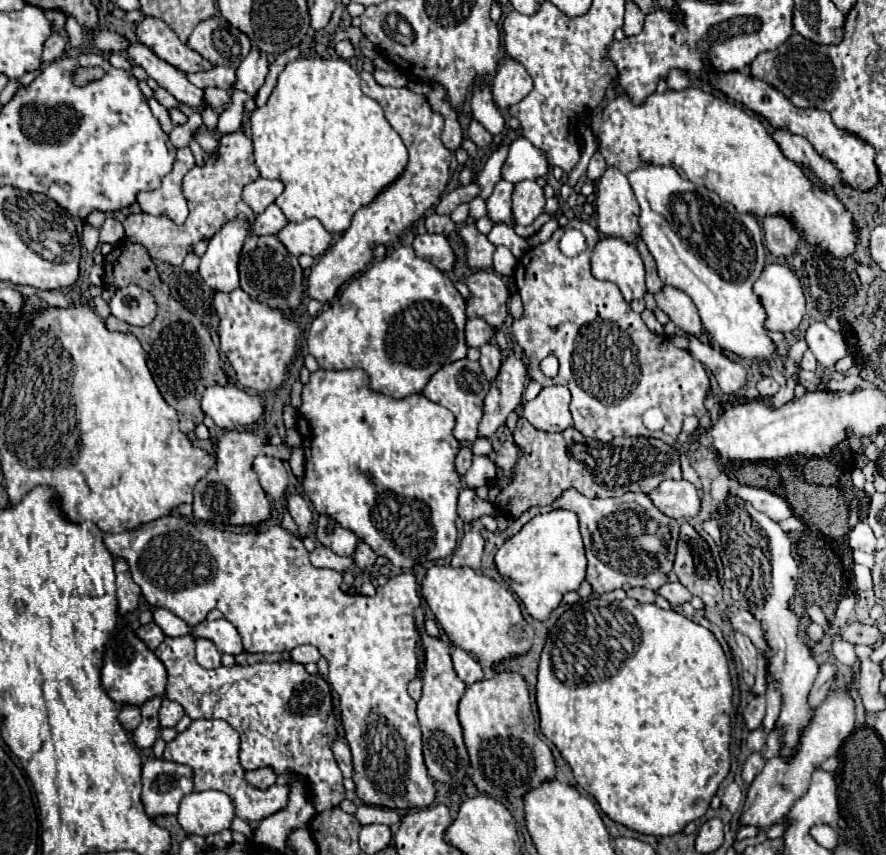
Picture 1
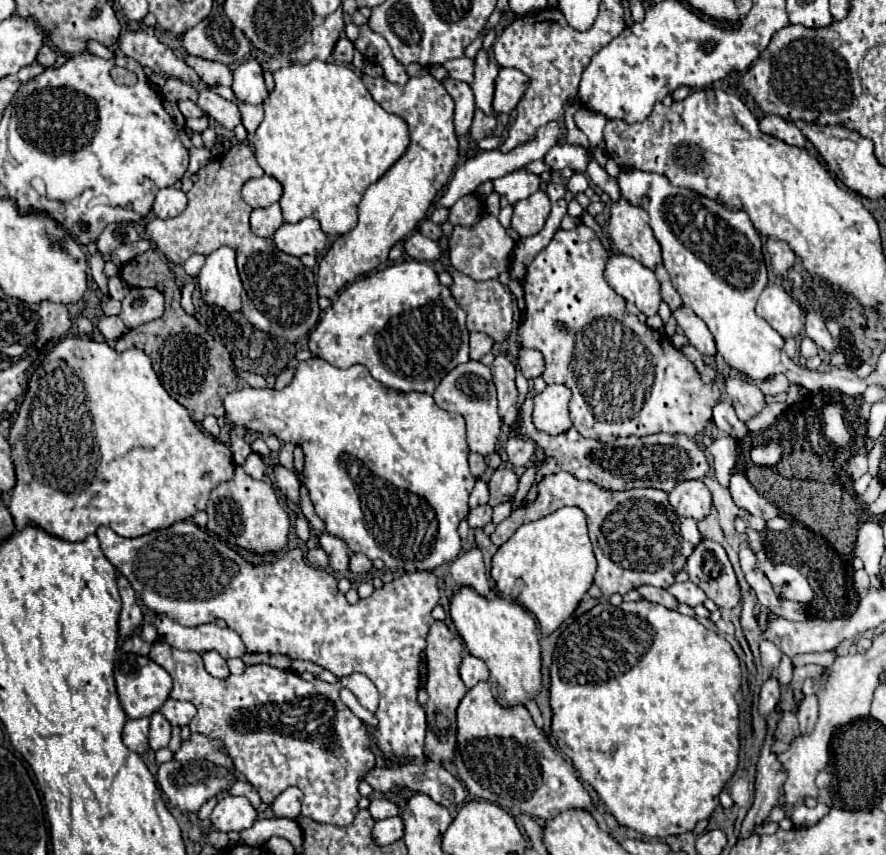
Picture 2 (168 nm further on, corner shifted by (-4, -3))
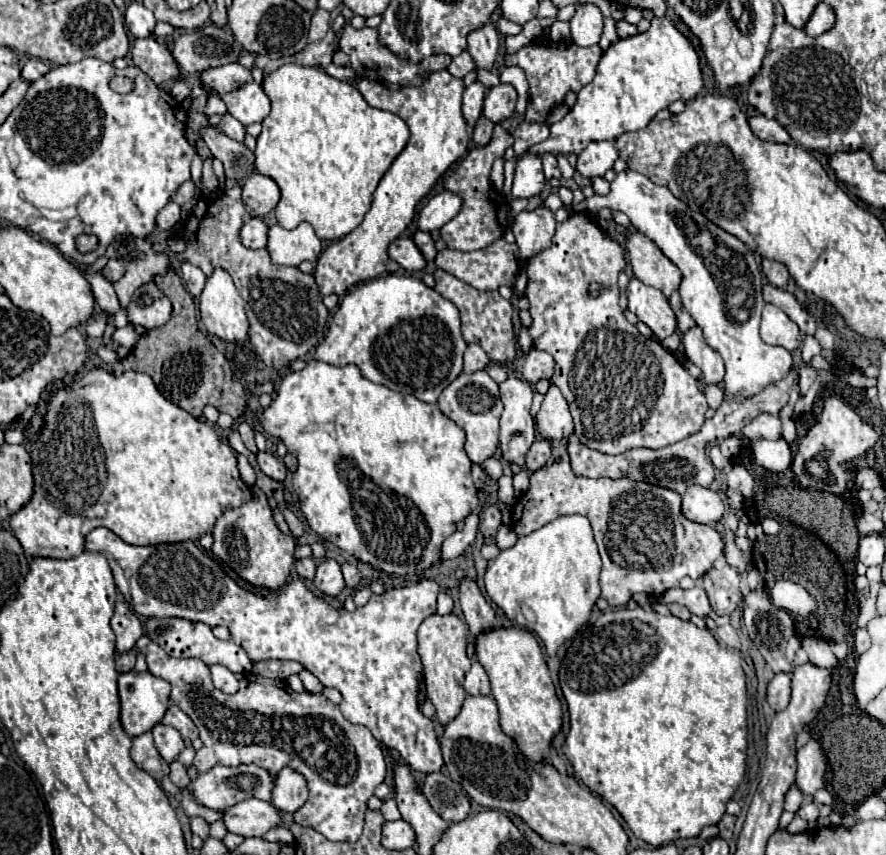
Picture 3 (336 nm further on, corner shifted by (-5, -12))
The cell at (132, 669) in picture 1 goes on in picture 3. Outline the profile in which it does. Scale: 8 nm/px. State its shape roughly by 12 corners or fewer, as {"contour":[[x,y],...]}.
{"contour":[[122,673],[120,721],[130,737],[150,731],[170,705],[170,683]]}

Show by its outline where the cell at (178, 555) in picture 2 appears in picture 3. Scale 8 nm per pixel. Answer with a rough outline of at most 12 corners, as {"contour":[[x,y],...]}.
{"contour":[[86,537],[144,617],[228,627],[294,659],[340,711],[440,771],[418,707],[432,579],[332,609],[292,579],[240,587],[194,541]]}

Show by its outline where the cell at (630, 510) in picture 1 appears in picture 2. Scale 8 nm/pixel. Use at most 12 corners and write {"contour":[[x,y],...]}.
{"contour":[[561,470],[491,534],[563,506],[587,516],[603,596],[669,588],[703,540],[657,488]]}

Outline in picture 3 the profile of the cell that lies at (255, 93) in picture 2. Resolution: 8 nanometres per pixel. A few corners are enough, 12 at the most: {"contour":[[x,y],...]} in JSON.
{"contour":[[254,81],[224,93],[242,125],[262,121],[270,99]]}

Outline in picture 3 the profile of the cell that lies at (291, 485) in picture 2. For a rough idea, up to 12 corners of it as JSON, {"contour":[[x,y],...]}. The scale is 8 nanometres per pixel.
{"contour":[[258,453],[258,467],[286,483],[286,465],[272,453]]}

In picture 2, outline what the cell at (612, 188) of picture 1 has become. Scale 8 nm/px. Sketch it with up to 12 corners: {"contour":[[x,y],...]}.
{"contour":[[613,204],[607,234],[619,254],[651,270],[661,246],[649,214]]}

